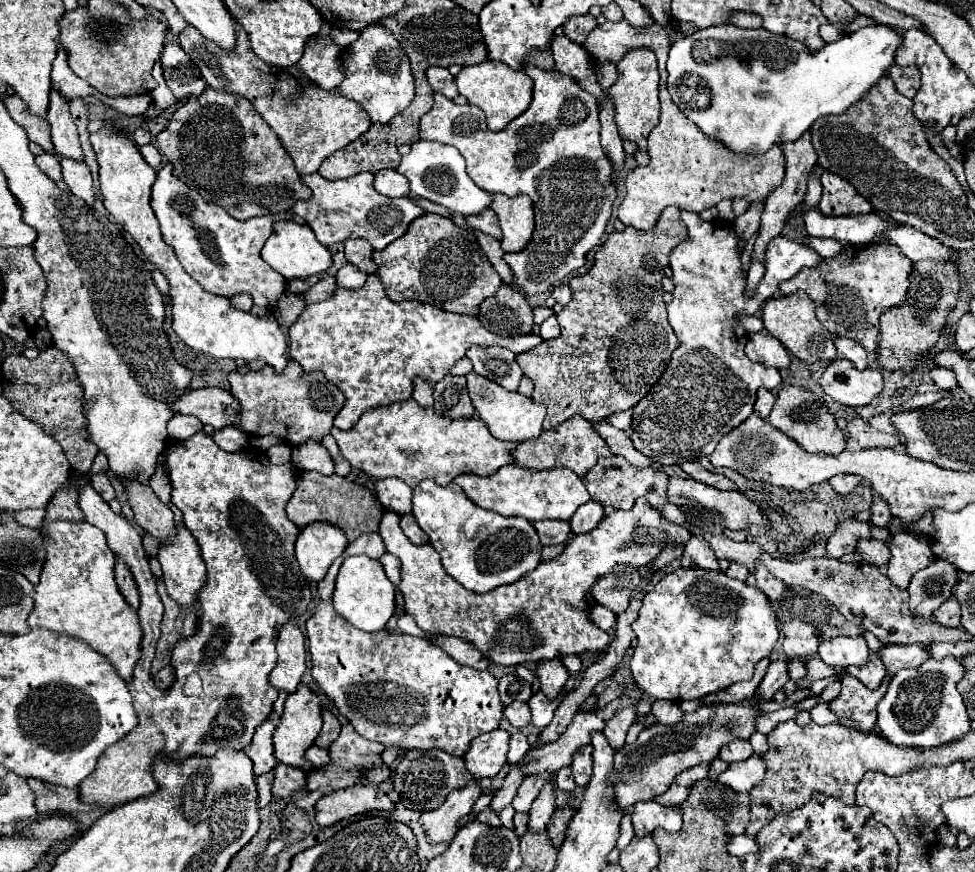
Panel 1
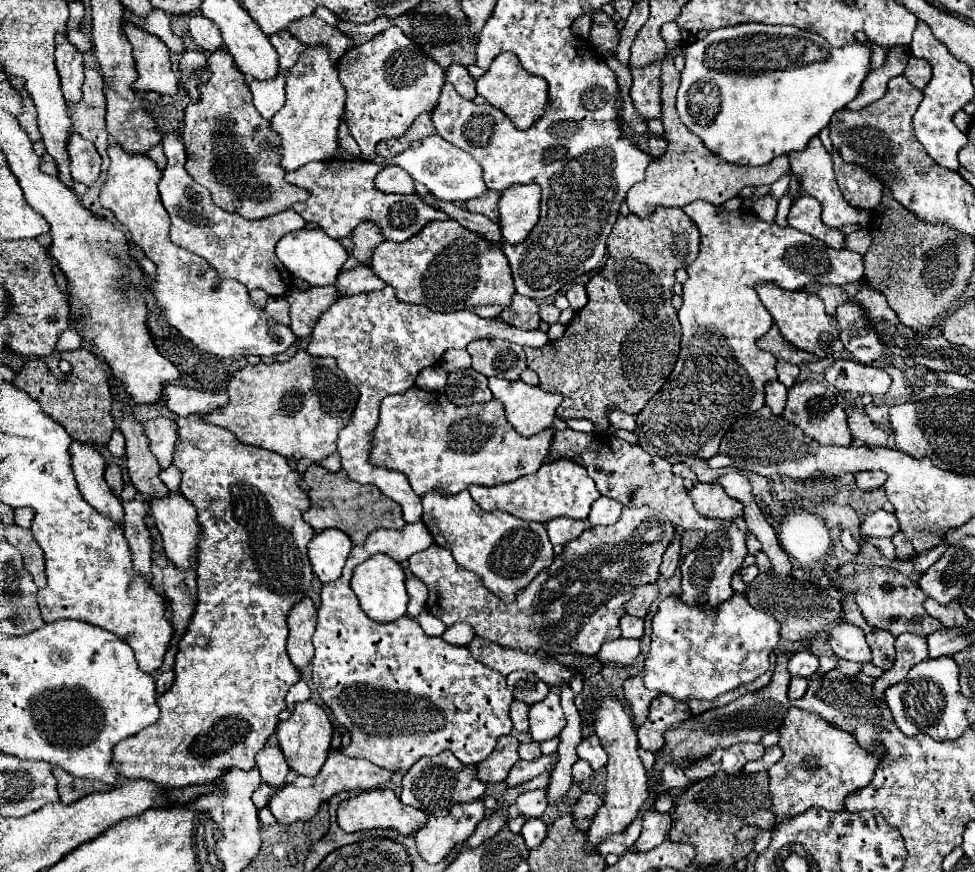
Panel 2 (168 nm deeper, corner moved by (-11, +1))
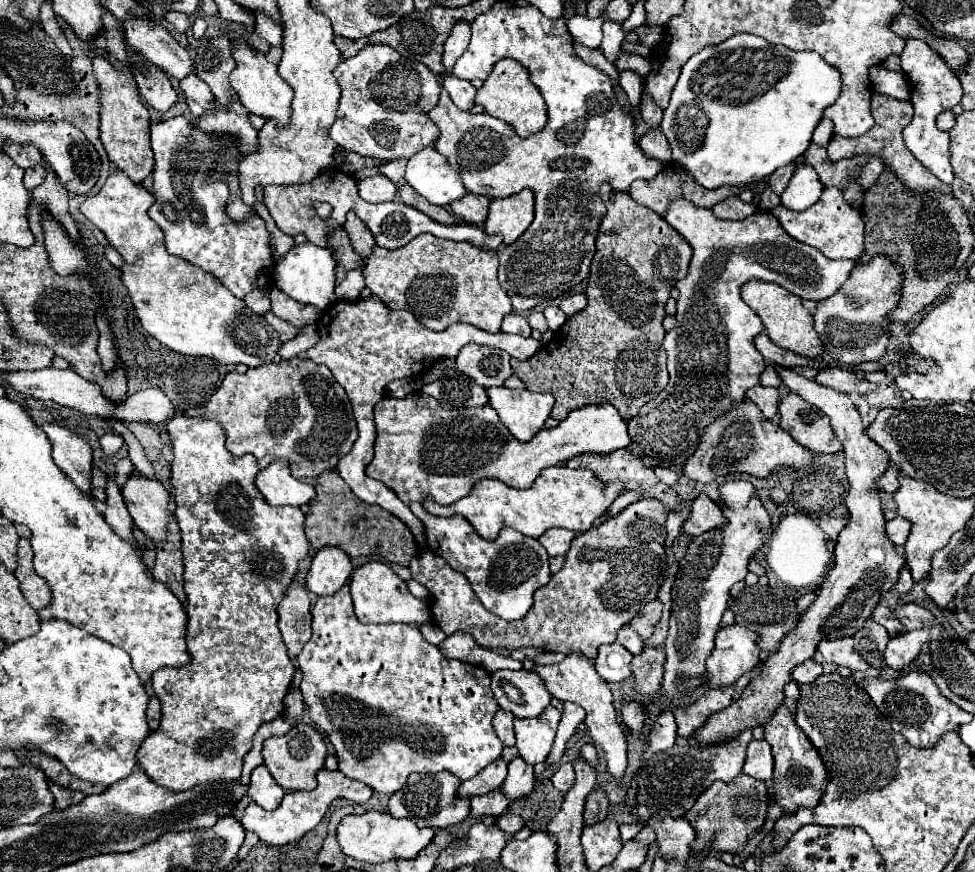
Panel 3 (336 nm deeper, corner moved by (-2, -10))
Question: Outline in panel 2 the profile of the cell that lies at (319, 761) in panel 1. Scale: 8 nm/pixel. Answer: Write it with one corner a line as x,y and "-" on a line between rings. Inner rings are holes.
417,522
417,524
407,524
403,530
377,530
373,532
373,536
369,536
369,540
363,544
363,546
353,546
349,558
347,558
347,564
343,568
343,576
335,582
329,582
329,584
323,584
321,588
321,606
319,606
319,620
317,620
317,628
315,628
315,634
313,634
313,648
315,648
315,654
313,654
313,660
311,660
311,666
313,666
313,684
317,688
317,692
321,694
321,700
331,708
333,716
337,718
337,722
349,732
351,736
351,744
347,748
343,748
341,752
345,752
345,756
351,756
351,758
365,758
373,764
377,764
379,768
385,768
389,772
407,772
419,758
423,756
437,756
441,754
443,750
451,750
465,766
475,766
479,762
483,762
493,750
495,750
495,744
501,736
507,736
513,728
511,720
509,720
509,704
513,702
513,694
507,690
507,684
505,684
505,676
501,676
499,672
491,670
489,666
477,662
471,654
469,654
469,648
465,646
453,646
453,644
447,644
443,638
433,638
433,636
427,636
419,622
411,616
401,616
399,620
393,620
393,622
375,622
371,620
363,608
359,606
359,600
355,596
355,592
351,590
349,586
349,580
353,576
353,568
359,566
361,562
365,562
367,558
371,558
373,554
377,552
383,552
383,554
389,554
393,560
397,562
403,562
407,560
411,554
415,552
421,552
425,548
429,548
433,544
433,536
429,538
429,530
425,528
423,522

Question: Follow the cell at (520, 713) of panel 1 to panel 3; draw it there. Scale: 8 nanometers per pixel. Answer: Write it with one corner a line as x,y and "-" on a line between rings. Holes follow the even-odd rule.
500,709
500,711
494,715
494,721
492,721
492,725
494,725
494,729
496,729
496,735
498,735
500,741
502,741
504,745
508,745
508,747
514,745
514,727
512,727
512,719
514,719
512,713

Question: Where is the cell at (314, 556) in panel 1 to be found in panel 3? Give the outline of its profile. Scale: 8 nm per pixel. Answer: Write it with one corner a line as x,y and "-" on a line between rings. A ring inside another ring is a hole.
322,547
312,557
306,583
316,595
336,593
352,575
350,557
338,547

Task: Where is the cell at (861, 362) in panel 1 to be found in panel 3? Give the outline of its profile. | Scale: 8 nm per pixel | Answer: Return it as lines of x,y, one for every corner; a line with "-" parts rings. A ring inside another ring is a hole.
874,257
872,263
856,265
850,279
828,299
818,303
814,329
824,343
826,353
840,365
858,365
878,361
886,353
890,321
888,313
900,299
902,273
888,257

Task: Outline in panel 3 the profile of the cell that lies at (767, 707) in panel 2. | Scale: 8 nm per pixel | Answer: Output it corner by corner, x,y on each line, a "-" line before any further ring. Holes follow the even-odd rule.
776,367
778,375
782,377
784,385
790,387
790,391
804,397
808,403
822,409
830,421
836,437
844,445
846,455
846,477
850,481
850,491
846,495
846,507
850,511
848,525
840,531
836,549
834,549
834,567
828,571
826,581
818,587
814,603
806,609
802,615
796,631
788,633
776,653
772,653
762,663
762,673
752,681
744,691
742,697
726,707
720,713
714,713
708,717
708,721
694,733
694,739
700,747
724,743
730,739
740,737
740,731
754,729
754,727
766,727
768,719
772,719
774,711
780,707
784,699
784,685
790,683
790,671
812,659
816,645
820,639
840,639
840,637
852,637
856,629
864,625
864,621
870,617
872,609
880,601
880,597
886,591
892,591
892,587
898,581
898,571
904,567
906,559
902,551
898,551
884,533
884,513
880,505
880,497
876,491
876,479
886,471
888,467
888,455
884,449
880,449
868,435
866,427
862,423
862,417
856,409
856,405
850,401
848,395
838,393
834,389
822,387
816,381
810,381
802,375
798,375
792,369

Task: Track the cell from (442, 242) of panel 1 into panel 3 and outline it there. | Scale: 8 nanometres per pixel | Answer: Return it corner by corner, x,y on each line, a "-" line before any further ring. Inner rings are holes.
418,235
408,245
400,249
382,249
374,247
372,255
366,259
364,279
366,287
384,301
390,309
406,309
432,331
444,331
452,323
470,323
488,333
498,333
504,315
512,311
508,295
502,291
498,283
498,255
490,249
474,247
470,243
456,243
448,239
438,239
434,235

